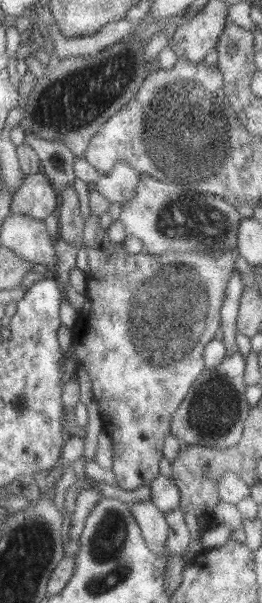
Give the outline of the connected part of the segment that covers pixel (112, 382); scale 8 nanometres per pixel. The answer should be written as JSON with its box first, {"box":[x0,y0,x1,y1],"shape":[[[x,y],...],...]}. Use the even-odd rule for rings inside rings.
{"box":[72,214,236,490],"shape":[[[91,214],[84,223],[84,244],[89,259],[89,269],[85,271],[86,294],[83,308],[78,310],[78,317],[72,329],[73,356],[77,360],[78,368],[84,368],[92,382],[93,396],[101,404],[99,412],[102,421],[102,431],[109,436],[113,444],[112,473],[116,476],[116,484],[125,490],[135,490],[139,486],[149,485],[159,475],[159,463],[163,457],[165,437],[170,435],[170,423],[173,414],[187,397],[191,385],[204,371],[204,348],[207,343],[215,339],[215,334],[220,328],[220,308],[225,296],[225,289],[234,270],[236,252],[223,252],[221,256],[210,256],[203,252],[171,252],[167,251],[161,256],[153,256],[144,252],[132,255],[127,253],[123,243],[112,243],[107,235],[107,230],[98,225],[99,216]]]}

